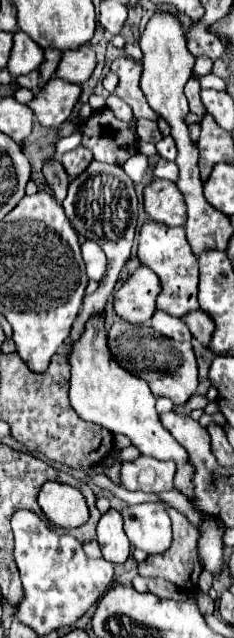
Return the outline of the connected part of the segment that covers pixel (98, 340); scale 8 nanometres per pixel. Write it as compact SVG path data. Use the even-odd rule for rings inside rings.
M104 313L92 315L84 323L82 335L72 343L72 351L68 357L72 367L70 377L70 403L74 411L90 423L98 423L112 433L124 433L130 437L132 445L138 447L142 455L154 459L172 459L178 465L176 473L176 489L184 493L188 499L192 497L192 473L194 469L186 461L186 449L176 443L176 439L160 425L158 413L154 409L156 397L152 395L146 381L136 375L124 371L112 357L108 347L108 331L104 325Z

